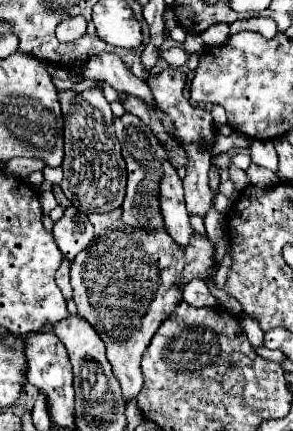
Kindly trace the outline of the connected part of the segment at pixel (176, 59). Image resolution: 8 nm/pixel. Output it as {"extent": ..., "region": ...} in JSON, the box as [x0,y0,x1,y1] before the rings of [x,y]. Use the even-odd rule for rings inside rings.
{"extent":[159,47,188,68],"region":[[[174,47],[167,51],[159,49],[159,56],[165,59],[169,66],[174,68],[182,67],[188,60],[188,55],[180,47]]]}

